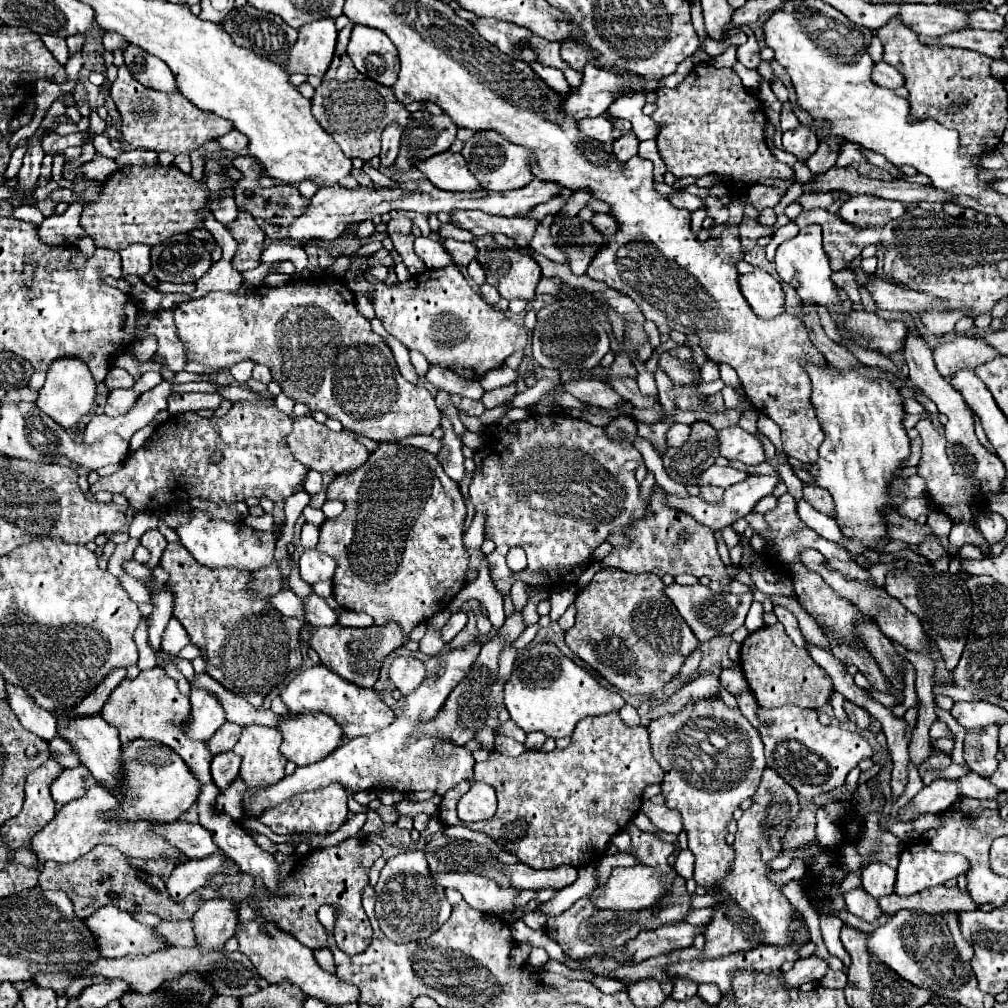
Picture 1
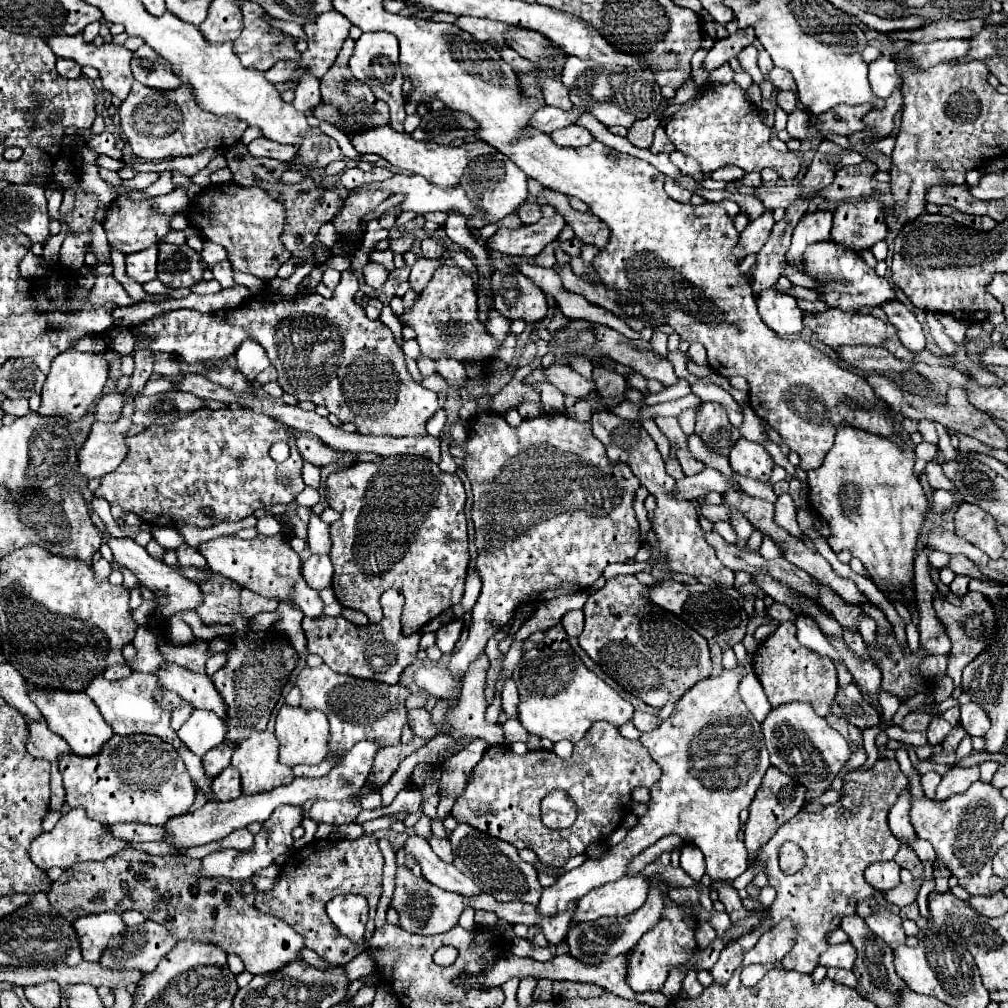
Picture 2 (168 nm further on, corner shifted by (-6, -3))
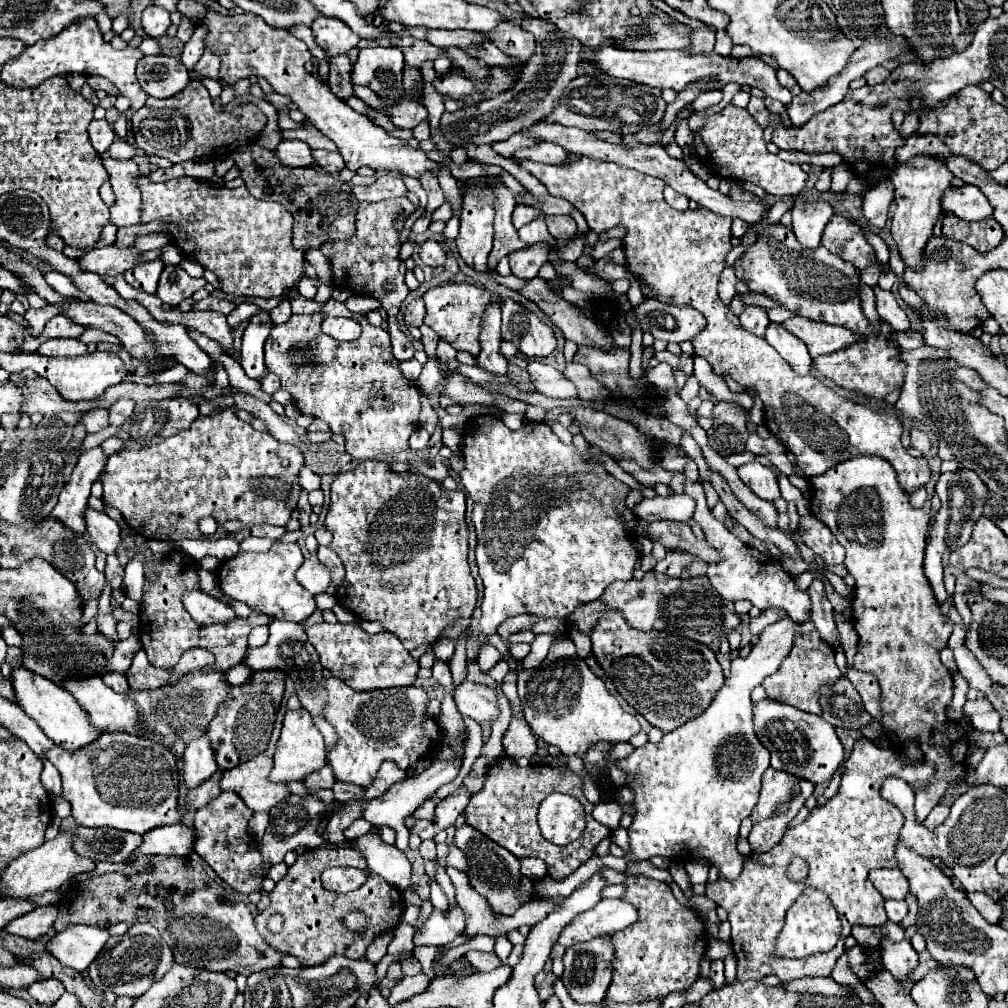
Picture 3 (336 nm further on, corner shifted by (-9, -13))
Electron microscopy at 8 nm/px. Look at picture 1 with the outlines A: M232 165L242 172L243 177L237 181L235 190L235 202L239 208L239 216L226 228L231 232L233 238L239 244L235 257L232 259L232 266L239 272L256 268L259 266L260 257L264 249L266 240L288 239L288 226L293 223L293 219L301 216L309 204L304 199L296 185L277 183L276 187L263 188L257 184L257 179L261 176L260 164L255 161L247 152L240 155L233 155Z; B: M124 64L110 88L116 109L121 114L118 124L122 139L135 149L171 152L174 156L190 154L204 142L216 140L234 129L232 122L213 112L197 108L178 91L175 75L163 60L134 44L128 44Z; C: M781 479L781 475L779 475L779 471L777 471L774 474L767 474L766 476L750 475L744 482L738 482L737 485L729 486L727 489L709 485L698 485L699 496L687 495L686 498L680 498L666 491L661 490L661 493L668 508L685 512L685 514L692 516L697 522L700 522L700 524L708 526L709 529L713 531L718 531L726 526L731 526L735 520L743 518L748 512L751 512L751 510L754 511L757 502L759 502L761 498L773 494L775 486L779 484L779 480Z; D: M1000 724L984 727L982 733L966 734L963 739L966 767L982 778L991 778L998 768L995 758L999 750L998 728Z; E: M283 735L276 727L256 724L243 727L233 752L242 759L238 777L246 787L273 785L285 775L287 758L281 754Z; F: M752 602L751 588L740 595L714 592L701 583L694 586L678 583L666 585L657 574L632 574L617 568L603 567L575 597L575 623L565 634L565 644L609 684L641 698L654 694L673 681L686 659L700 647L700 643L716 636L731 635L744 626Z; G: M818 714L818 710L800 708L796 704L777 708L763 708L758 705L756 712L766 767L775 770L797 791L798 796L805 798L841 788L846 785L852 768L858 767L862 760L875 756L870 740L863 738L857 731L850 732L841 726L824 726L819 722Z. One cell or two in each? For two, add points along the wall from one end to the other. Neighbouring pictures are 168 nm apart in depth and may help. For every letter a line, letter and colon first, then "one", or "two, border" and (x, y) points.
A: two, border (240, 211), (246, 211), (252, 217), (267, 239)
B: two, border (124, 63), (128, 71), (147, 87), (165, 92), (177, 91)
C: two, border (724, 489), (719, 501), (706, 501), (699, 496)
D: one
E: one
F: two, border (666, 585), (663, 590), (664, 593), (699, 643)
G: one

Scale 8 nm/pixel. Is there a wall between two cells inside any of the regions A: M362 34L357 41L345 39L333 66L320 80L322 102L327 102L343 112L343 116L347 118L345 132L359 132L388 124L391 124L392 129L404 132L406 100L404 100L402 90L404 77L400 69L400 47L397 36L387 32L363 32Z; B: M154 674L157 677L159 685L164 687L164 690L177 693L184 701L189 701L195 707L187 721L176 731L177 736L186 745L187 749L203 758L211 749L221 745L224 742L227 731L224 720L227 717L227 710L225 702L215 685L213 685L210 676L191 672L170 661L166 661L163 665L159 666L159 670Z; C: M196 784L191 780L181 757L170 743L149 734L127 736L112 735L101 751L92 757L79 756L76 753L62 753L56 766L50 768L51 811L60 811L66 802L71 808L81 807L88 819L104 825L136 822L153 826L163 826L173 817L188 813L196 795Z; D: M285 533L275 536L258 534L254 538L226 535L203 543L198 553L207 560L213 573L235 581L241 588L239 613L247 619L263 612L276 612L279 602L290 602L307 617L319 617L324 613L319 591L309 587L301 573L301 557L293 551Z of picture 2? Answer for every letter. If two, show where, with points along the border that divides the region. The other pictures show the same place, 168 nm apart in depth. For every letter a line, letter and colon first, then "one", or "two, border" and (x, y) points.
A: two, border (356, 41), (348, 58), (348, 68), (388, 106), (390, 123)
B: two, border (195, 709), (198, 707), (210, 710), (223, 720)
C: two, border (56, 765), (61, 775), (66, 801)
D: two, border (242, 588), (246, 587), (263, 596), (274, 597), (279, 601)

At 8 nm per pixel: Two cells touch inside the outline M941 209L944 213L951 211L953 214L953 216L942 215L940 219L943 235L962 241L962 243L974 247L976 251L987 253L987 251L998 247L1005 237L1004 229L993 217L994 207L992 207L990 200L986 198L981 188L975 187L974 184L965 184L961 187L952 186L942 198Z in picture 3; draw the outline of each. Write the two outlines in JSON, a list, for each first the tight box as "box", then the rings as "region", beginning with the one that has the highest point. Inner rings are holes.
[{"box":[942,184,994,221],"region":[[[974,184],[951,187],[942,198],[943,212],[951,211],[953,216],[964,221],[980,221],[993,216],[994,207],[990,200]]]},{"box":[940,215,1005,253],"region":[[[942,215],[940,220],[943,235],[983,253],[998,247],[1005,237],[1004,229],[993,216],[980,221],[964,221],[955,216]]]}]

